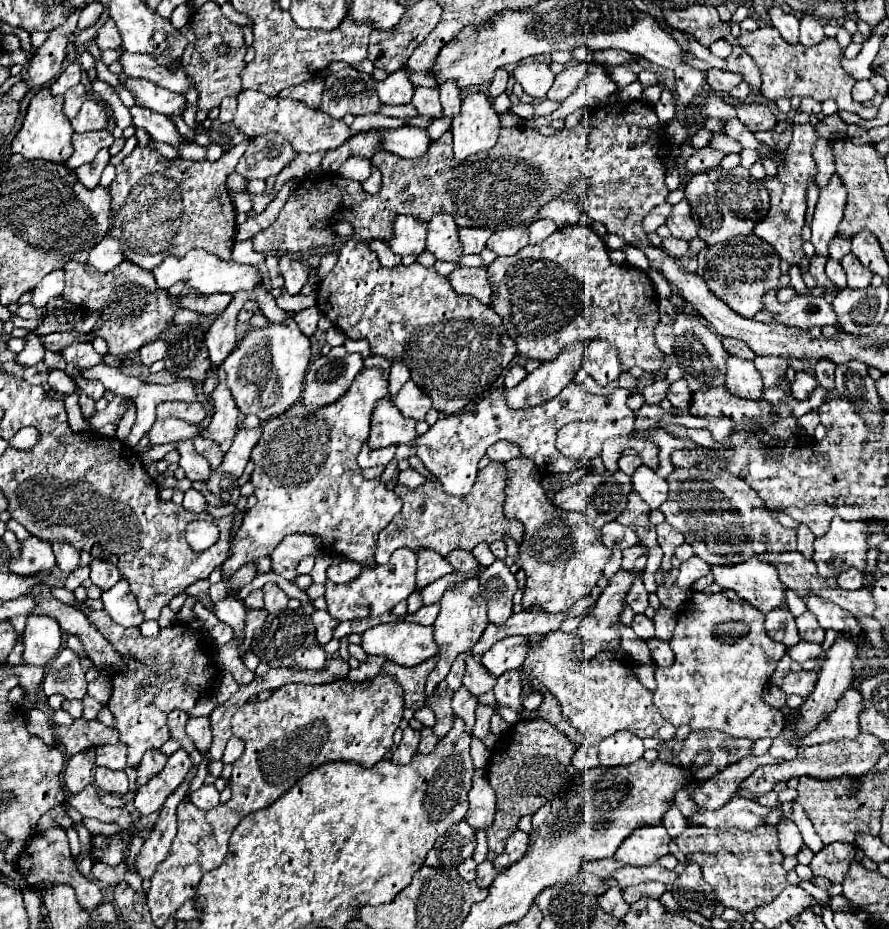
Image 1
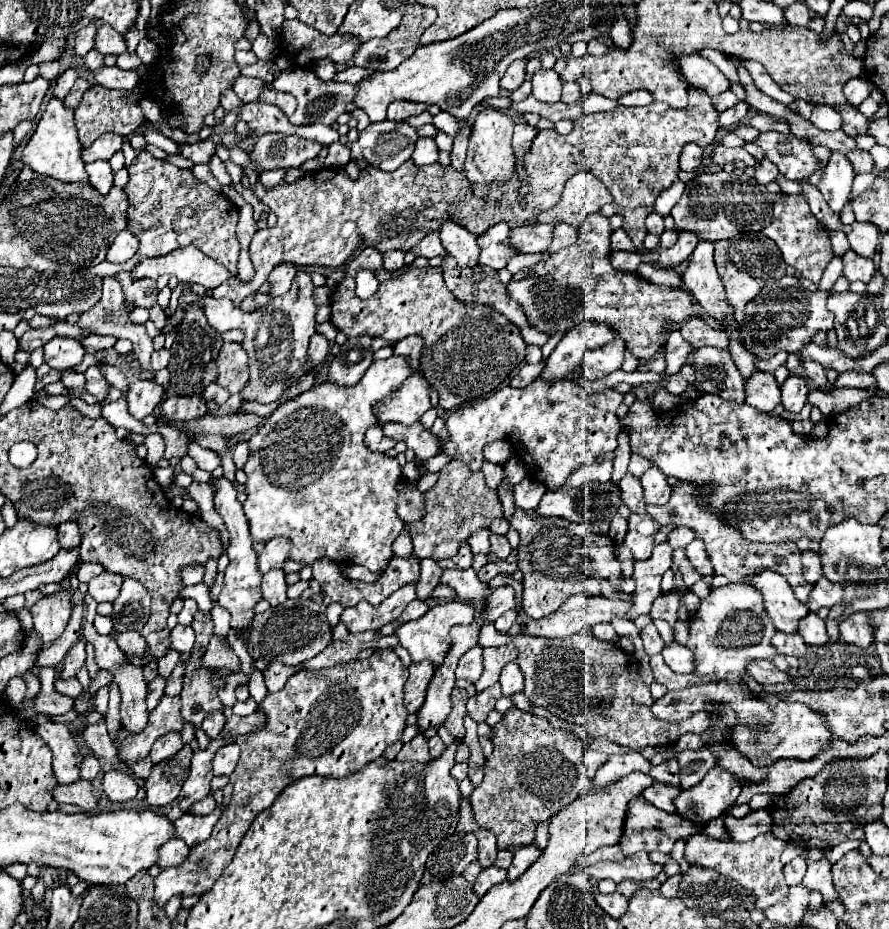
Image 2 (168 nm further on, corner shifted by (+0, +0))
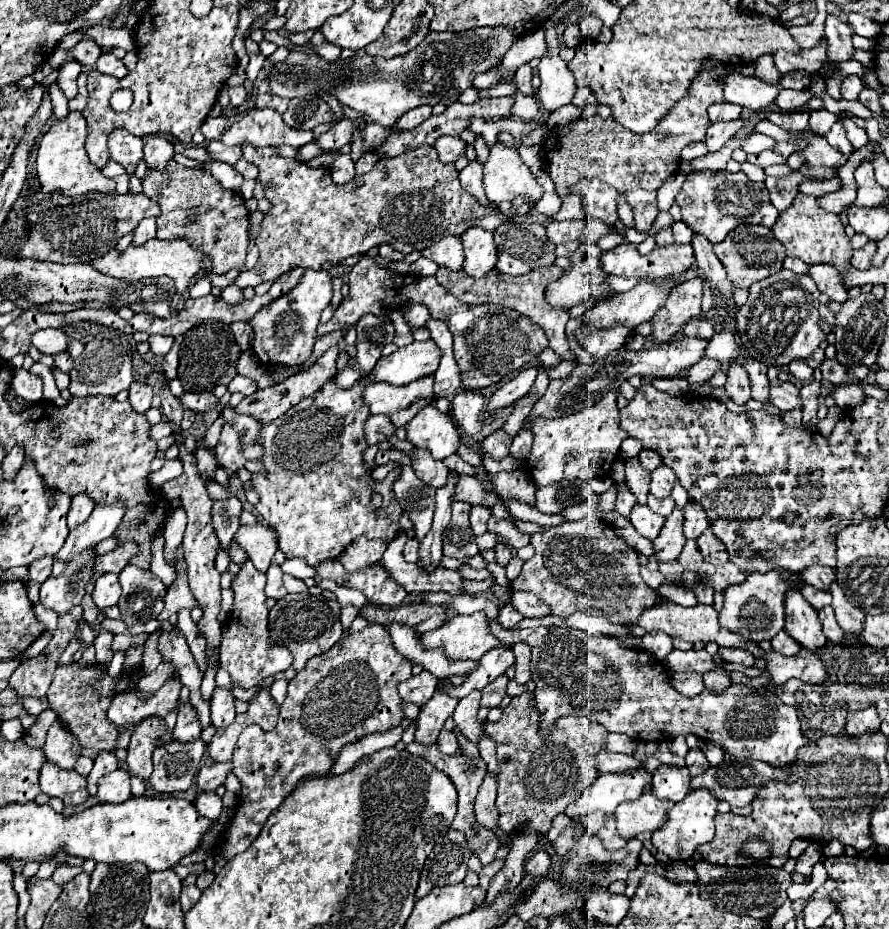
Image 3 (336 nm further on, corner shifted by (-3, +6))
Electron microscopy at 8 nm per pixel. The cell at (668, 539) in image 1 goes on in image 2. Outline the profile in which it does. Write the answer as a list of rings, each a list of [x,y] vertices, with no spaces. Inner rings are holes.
[[[676,528],[668,536],[668,544],[672,548],[686,548],[692,540],[694,540],[694,530],[690,530],[690,528]]]

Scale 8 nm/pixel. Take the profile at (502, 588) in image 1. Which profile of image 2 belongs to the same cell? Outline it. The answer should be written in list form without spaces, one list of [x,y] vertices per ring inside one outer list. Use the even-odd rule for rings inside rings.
[[[510,610],[510,612],[504,612],[496,622],[494,622],[494,626],[496,626],[496,630],[498,632],[508,632],[510,630],[510,626],[514,624],[514,620],[516,620],[516,616],[518,616],[518,612],[516,610]]]

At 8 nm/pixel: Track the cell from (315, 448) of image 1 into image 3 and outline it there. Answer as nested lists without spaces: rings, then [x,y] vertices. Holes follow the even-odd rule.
[[[433,340],[411,342],[409,346],[403,346],[389,356],[381,356],[371,374],[355,382],[351,388],[339,388],[335,378],[331,378],[313,396],[301,400],[301,404],[293,406],[289,412],[285,412],[285,416],[279,416],[277,420],[261,428],[261,462],[265,466],[265,472],[255,472],[251,478],[253,490],[259,494],[255,510],[259,512],[263,522],[277,532],[278,547],[287,558],[303,558],[309,566],[317,566],[321,560],[337,558],[349,544],[353,544],[361,536],[367,536],[369,540],[379,538],[383,542],[389,542],[397,536],[401,518],[401,508],[397,500],[393,498],[387,508],[377,508],[371,502],[371,496],[375,494],[371,484],[377,480],[373,478],[373,468],[363,460],[363,454],[367,450],[365,422],[371,412],[361,394],[369,384],[387,382],[391,386],[405,386],[419,376],[435,374],[439,358],[441,352]]]

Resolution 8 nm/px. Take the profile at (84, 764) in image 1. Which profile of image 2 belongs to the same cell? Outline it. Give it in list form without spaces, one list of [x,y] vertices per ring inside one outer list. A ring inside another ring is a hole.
[[[42,714],[32,716],[30,722],[32,722],[32,730],[52,750],[52,770],[54,770],[58,784],[70,784],[78,780],[84,754],[80,746],[76,744],[72,730],[66,724],[50,722]]]

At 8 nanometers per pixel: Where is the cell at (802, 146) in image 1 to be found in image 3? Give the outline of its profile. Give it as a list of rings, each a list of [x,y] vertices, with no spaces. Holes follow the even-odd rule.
[[[799,192],[793,204],[779,214],[771,230],[777,236],[777,240],[785,246],[787,256],[791,258],[799,258],[805,264],[833,264],[839,272],[843,272],[849,266],[851,246],[843,230],[843,222],[839,220],[837,214],[821,208],[817,204],[817,196],[807,196]]]

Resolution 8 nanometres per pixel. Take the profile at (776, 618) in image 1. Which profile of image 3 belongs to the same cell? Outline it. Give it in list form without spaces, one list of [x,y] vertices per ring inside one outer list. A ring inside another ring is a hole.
[[[781,630],[773,640],[771,640],[771,646],[773,650],[781,652],[781,654],[787,654],[787,656],[793,656],[797,652],[801,652],[801,644],[797,644],[797,640],[793,640],[785,630]]]

